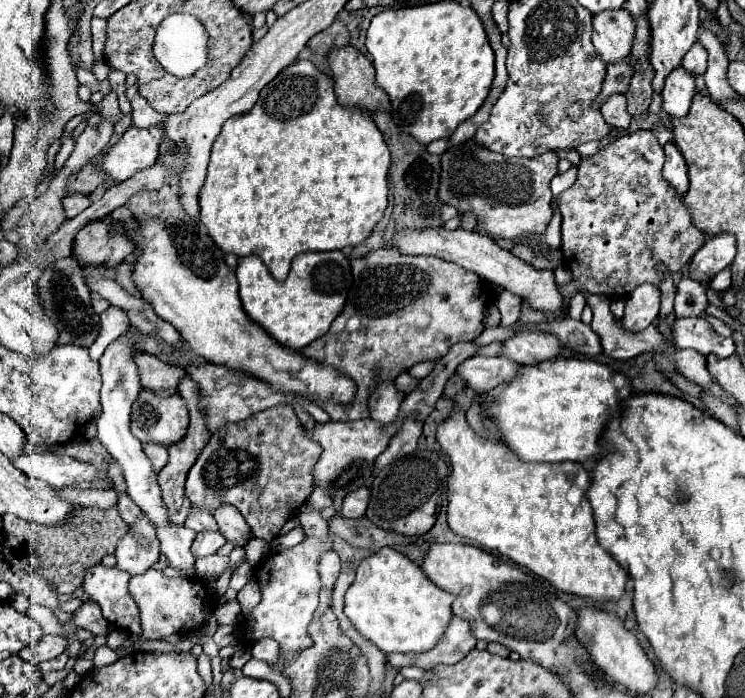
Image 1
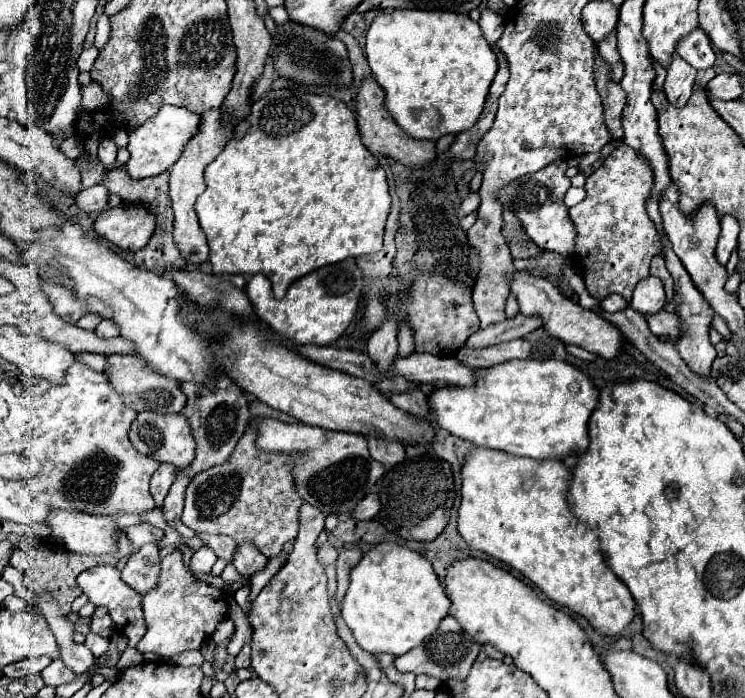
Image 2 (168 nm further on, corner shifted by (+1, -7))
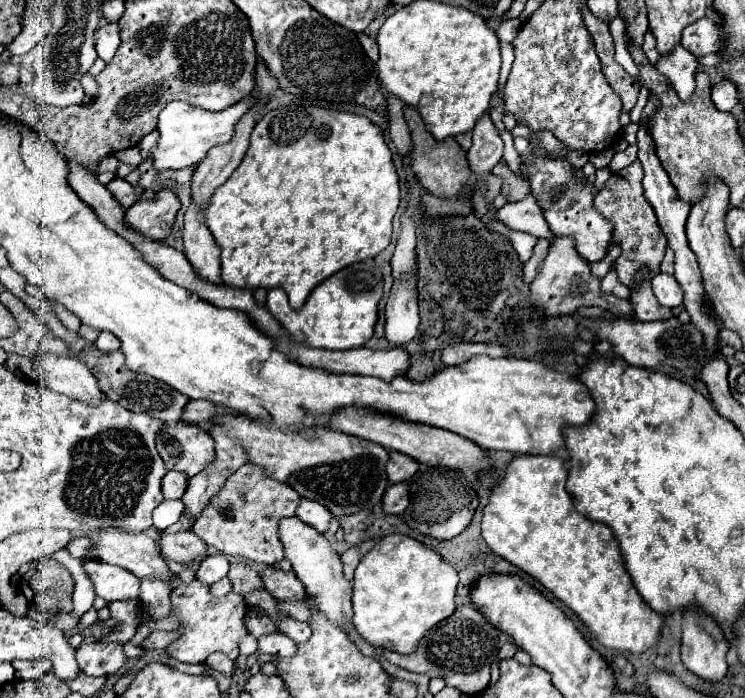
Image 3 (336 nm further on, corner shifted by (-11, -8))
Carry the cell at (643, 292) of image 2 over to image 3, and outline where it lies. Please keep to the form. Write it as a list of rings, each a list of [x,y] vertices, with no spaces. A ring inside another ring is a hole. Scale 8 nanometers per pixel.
[[[658,273],[658,275],[652,279],[652,289],[654,289],[654,295],[658,297],[660,305],[670,307],[670,309],[682,305],[684,293],[682,293],[678,281],[674,279],[674,275]]]

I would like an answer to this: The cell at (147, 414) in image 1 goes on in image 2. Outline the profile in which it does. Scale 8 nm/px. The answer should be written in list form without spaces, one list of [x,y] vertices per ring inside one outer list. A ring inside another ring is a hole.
[[[140,412],[130,428],[130,442],[140,452],[158,462],[174,464],[178,470],[186,468],[194,460],[194,438],[190,432],[188,418],[184,414],[156,414],[156,412]]]

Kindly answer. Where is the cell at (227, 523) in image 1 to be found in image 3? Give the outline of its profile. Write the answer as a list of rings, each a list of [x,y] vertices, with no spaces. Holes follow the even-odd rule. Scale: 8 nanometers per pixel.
[[[266,569],[262,575],[262,581],[264,581],[264,587],[274,597],[278,597],[278,601],[298,603],[298,601],[304,601],[306,597],[304,585],[298,581],[298,577],[292,571],[284,573],[278,569]]]

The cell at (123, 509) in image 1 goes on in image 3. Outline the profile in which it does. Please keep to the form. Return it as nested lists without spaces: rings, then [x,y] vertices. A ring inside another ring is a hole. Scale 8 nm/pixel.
[[[182,531],[174,535],[162,533],[160,545],[162,545],[162,555],[176,563],[200,561],[208,553],[208,545],[204,545],[204,541],[200,541],[200,537],[196,537],[194,531]]]

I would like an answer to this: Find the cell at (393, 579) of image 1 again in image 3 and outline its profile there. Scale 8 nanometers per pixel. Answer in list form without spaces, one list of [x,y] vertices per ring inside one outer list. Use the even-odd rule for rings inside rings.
[[[388,535],[360,559],[354,573],[354,627],[370,645],[390,647],[398,653],[412,653],[422,635],[454,609],[458,575],[452,565],[408,535]]]

